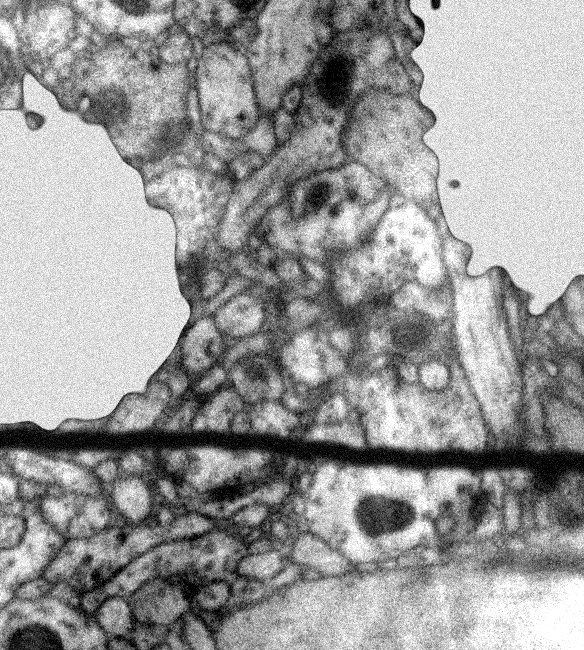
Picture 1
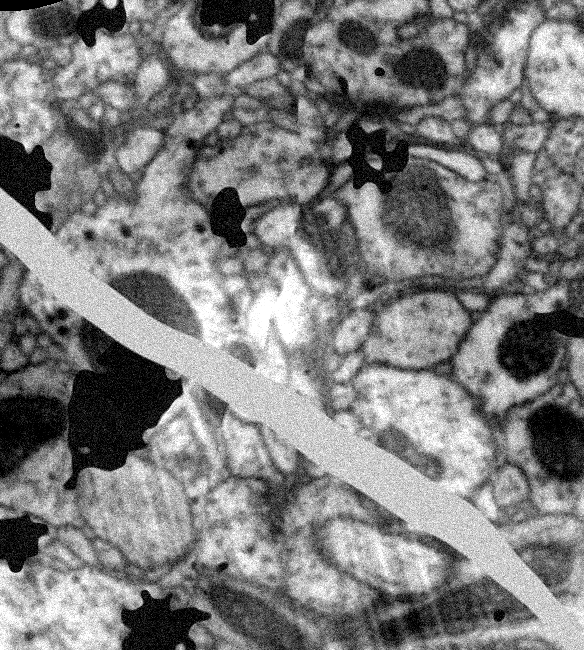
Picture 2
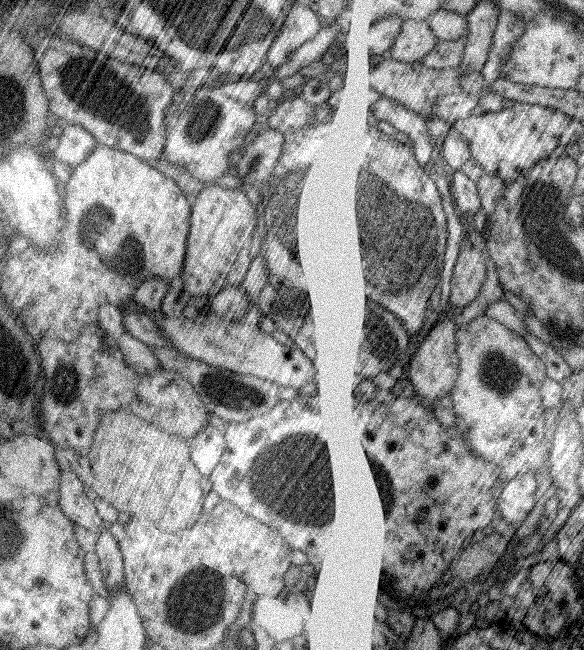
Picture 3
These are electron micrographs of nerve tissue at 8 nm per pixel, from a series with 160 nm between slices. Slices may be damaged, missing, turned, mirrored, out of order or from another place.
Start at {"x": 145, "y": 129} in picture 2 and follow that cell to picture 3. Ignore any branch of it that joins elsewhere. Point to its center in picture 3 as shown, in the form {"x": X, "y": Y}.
{"x": 519, "y": 497}

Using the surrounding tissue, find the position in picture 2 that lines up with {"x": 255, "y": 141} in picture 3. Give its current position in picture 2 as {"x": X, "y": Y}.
{"x": 507, "y": 299}

